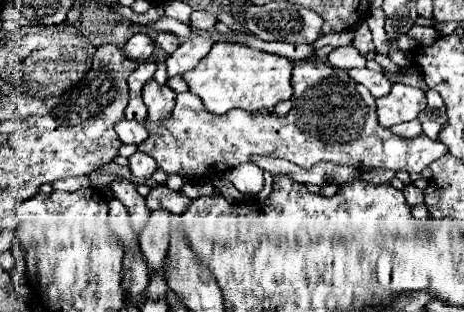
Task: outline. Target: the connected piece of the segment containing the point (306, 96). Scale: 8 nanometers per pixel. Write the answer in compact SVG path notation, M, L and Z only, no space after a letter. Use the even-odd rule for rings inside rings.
M317 59L295 61L295 63L293 63L293 91L295 91L293 97L291 97L291 101L293 101L293 109L291 109L285 117L277 117L277 115L273 115L273 113L249 113L249 111L243 111L243 109L231 109L231 111L227 111L225 115L211 115L211 113L203 107L203 101L201 101L195 93L189 93L189 91L187 91L187 93L179 93L179 95L175 97L175 107L173 107L171 119L165 121L165 123L161 123L161 125L151 125L151 127L149 127L149 137L139 145L139 151L151 155L151 157L157 161L157 165L159 165L165 173L177 173L177 175L181 175L181 177L189 177L189 179L195 179L195 177L197 177L197 179L207 179L207 169L211 171L213 177L219 177L219 175L223 175L225 171L233 169L235 165L245 163L247 157L253 155L253 153L281 157L281 159L293 161L295 165L299 165L299 167L303 167L303 169L311 169L311 167L315 167L315 163L331 161L331 163L339 163L339 165L355 167L357 171L369 171L369 169L393 169L393 171L407 171L407 173L421 173L425 167L429 167L429 163L437 161L439 157L443 157L443 155L447 153L447 147L445 147L441 141L431 141L427 135L419 135L419 137L415 137L415 139L403 139L403 137L397 137L395 133L391 133L389 129L381 127L379 121L377 121L377 113L375 113L375 97L373 97L363 85L355 83L355 81L347 75L347 71L335 69L335 67L331 67L331 65L323 63L323 61L317 61Z

